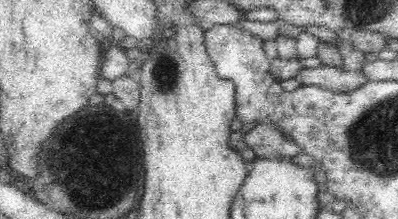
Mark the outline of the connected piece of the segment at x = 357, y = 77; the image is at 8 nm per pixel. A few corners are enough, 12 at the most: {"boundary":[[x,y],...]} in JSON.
{"boundary":[[303,67],[300,87],[352,91],[367,82],[360,70]]}

